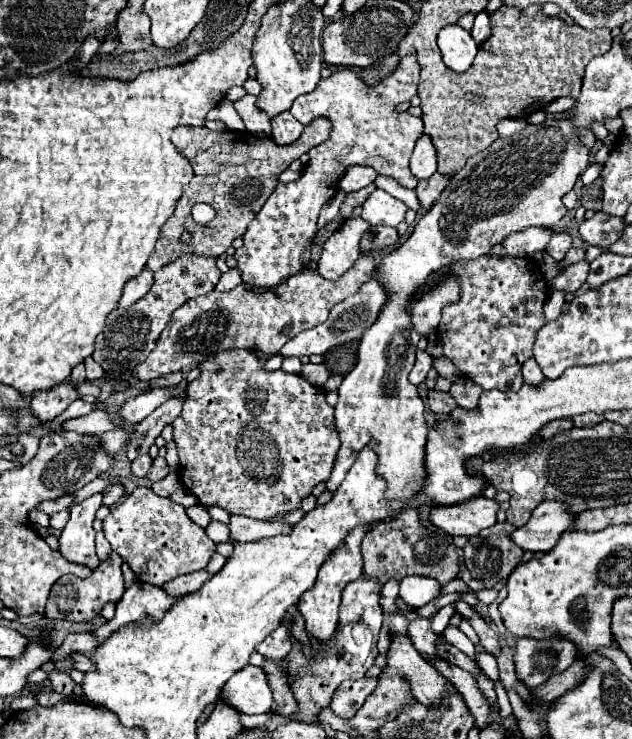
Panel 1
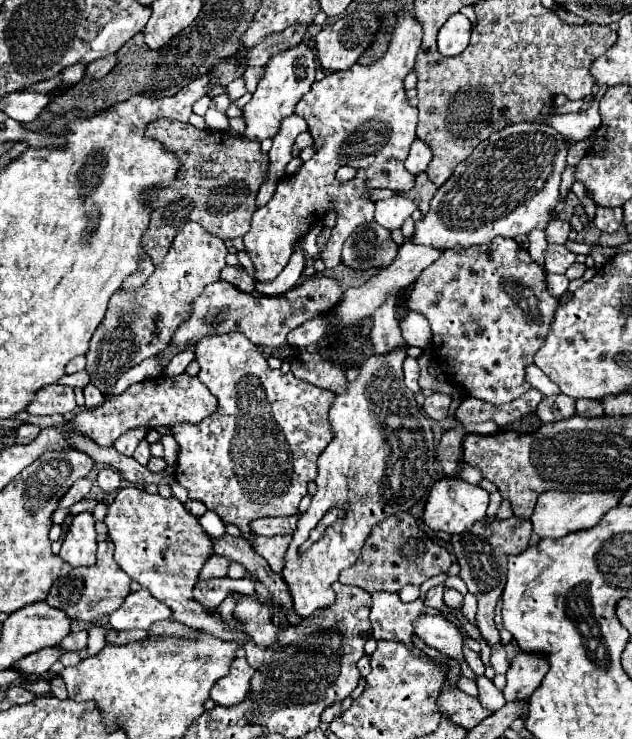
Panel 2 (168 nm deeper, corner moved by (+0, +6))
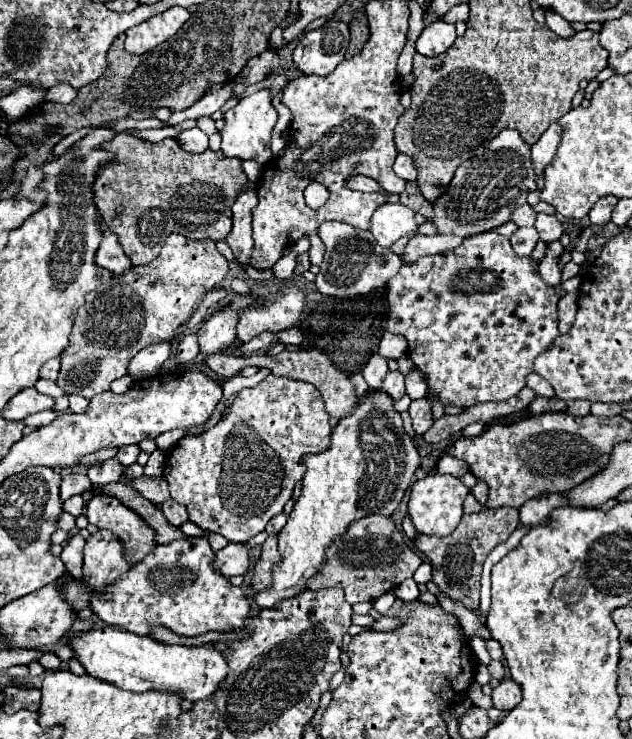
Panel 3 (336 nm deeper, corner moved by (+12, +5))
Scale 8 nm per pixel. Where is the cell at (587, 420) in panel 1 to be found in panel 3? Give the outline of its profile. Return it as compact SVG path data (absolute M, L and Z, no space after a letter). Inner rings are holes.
M570 400L568 402L568 414L572 414L572 416L588 416L590 414L590 402L588 400Z

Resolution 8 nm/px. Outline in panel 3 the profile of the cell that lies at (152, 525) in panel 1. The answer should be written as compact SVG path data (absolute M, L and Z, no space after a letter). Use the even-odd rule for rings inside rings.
M96 494L86 504L86 516L90 524L110 530L122 542L124 558L132 564L144 560L158 546L156 530L114 496Z

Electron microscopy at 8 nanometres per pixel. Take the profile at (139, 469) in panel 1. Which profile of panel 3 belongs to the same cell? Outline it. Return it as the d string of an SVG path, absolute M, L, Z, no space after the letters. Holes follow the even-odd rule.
M128 444L128 446L120 446L118 448L118 456L116 458L120 460L122 466L130 466L130 464L136 462L138 454L140 454L140 448L136 444Z

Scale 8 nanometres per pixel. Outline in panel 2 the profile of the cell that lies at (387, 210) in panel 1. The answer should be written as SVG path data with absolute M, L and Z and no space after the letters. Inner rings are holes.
M390 197L384 201L376 201L376 223L394 231L400 229L402 223L416 211L416 205L412 199L406 197Z

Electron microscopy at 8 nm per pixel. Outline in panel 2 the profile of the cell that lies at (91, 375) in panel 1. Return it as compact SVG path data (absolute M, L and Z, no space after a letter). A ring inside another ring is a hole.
M80 371L80 373L74 373L74 375L64 375L58 383L60 385L66 385L66 387L72 387L72 389L84 389L88 385L88 373L86 371Z

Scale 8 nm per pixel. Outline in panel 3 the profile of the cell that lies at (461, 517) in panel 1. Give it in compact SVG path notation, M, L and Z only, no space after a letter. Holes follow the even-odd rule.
M428 474L412 486L410 502L408 502L408 516L414 524L414 528L420 534L434 534L434 536L448 536L454 532L458 522L462 520L462 504L470 490L454 476L442 476L442 474Z

